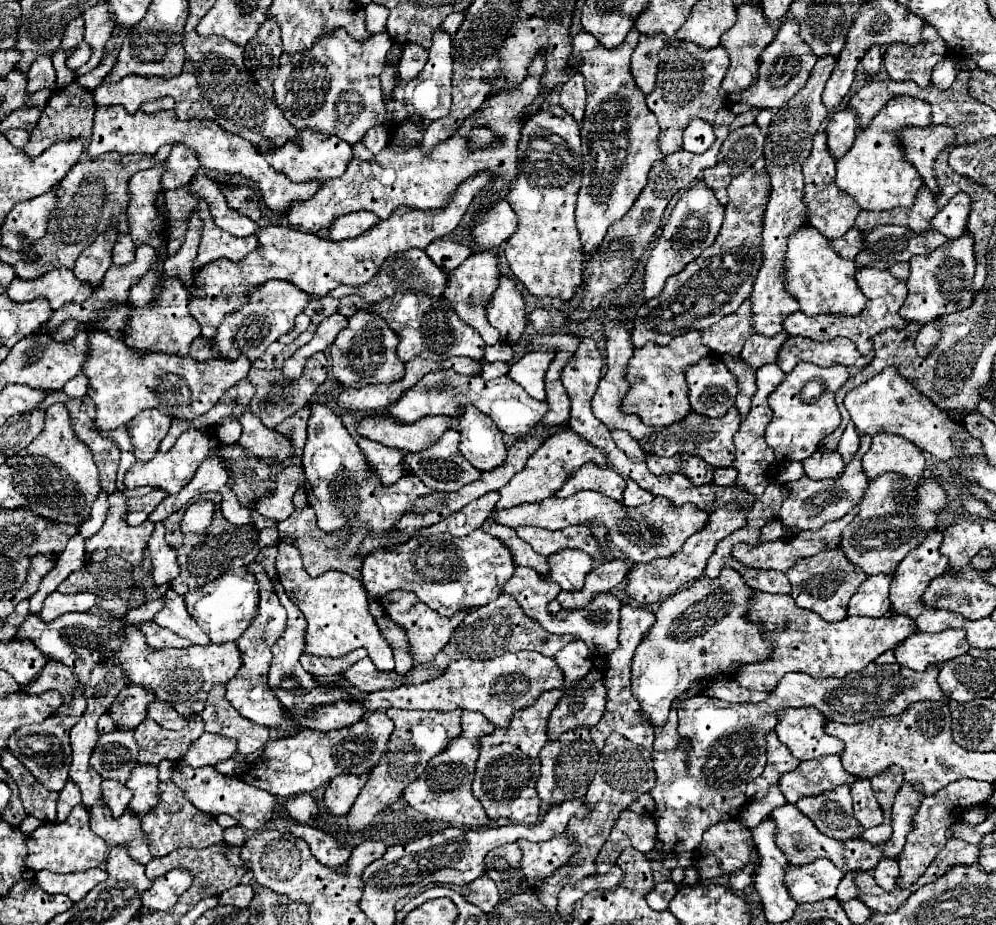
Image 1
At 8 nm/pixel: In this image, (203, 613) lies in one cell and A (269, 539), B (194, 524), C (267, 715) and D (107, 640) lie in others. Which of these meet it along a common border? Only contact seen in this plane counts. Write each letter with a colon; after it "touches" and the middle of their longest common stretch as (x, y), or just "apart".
A: apart
B: apart
C: touches (258, 601)
D: touches (223, 642)

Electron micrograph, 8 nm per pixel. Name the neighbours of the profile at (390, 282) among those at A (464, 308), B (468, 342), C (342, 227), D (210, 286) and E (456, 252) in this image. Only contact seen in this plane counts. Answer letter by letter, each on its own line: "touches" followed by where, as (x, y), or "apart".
A: touches (447, 285)
B: touches (391, 296)
C: apart
D: touches (378, 272)
E: touches (434, 262)

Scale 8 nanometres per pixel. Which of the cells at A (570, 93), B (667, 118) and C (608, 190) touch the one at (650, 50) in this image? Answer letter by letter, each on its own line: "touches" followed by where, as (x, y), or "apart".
A: apart
B: touches (657, 67)
C: touches (630, 69)

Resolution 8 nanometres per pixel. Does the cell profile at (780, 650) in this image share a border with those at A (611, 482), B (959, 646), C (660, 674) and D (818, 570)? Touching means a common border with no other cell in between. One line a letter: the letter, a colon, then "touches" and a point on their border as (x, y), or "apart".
A: apart
B: touches (906, 638)
C: touches (761, 634)
D: touches (815, 611)

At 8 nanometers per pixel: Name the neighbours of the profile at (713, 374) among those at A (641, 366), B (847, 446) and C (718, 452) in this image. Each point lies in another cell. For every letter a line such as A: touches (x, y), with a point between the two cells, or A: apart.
A: touches (685, 379)
B: apart
C: touches (709, 415)

